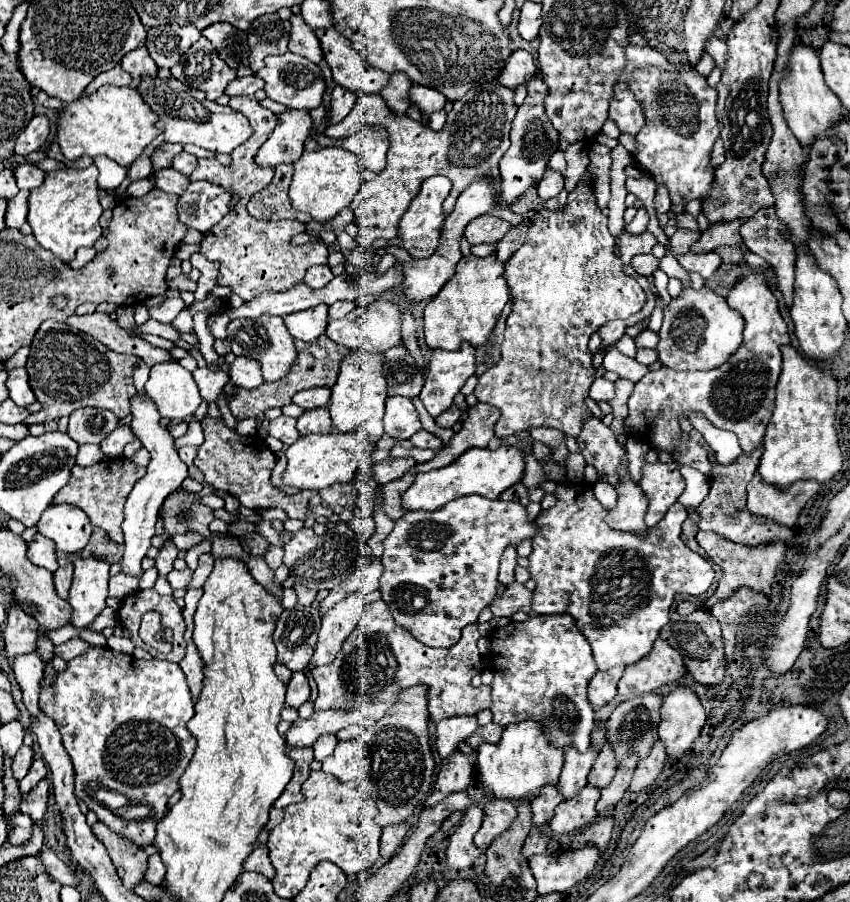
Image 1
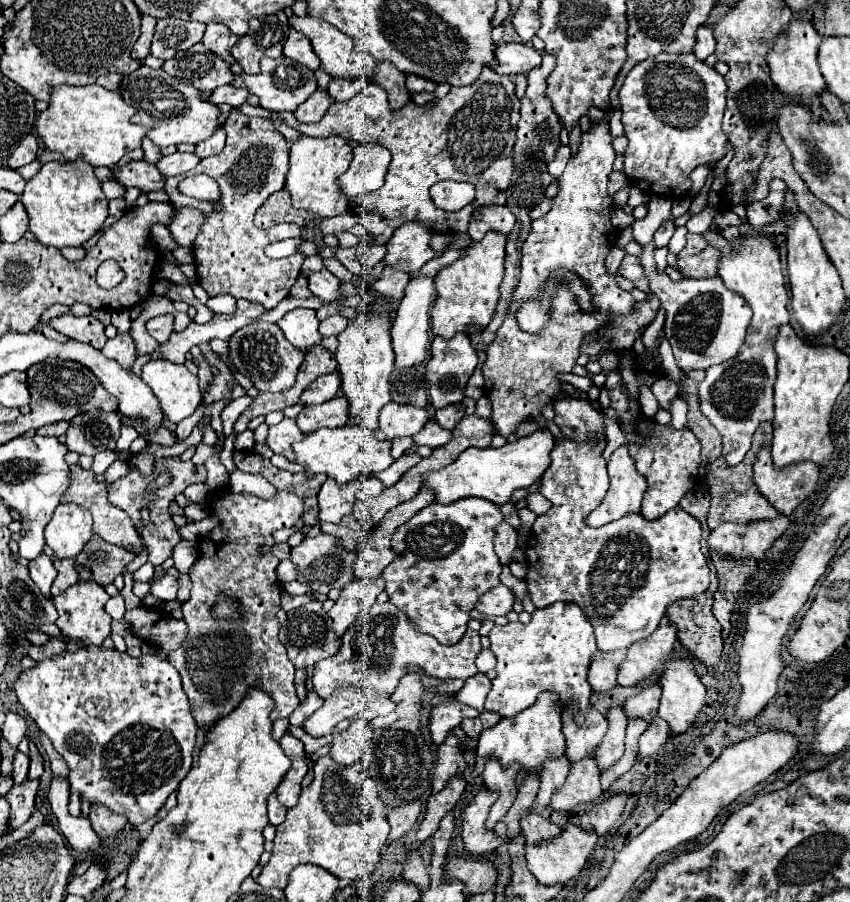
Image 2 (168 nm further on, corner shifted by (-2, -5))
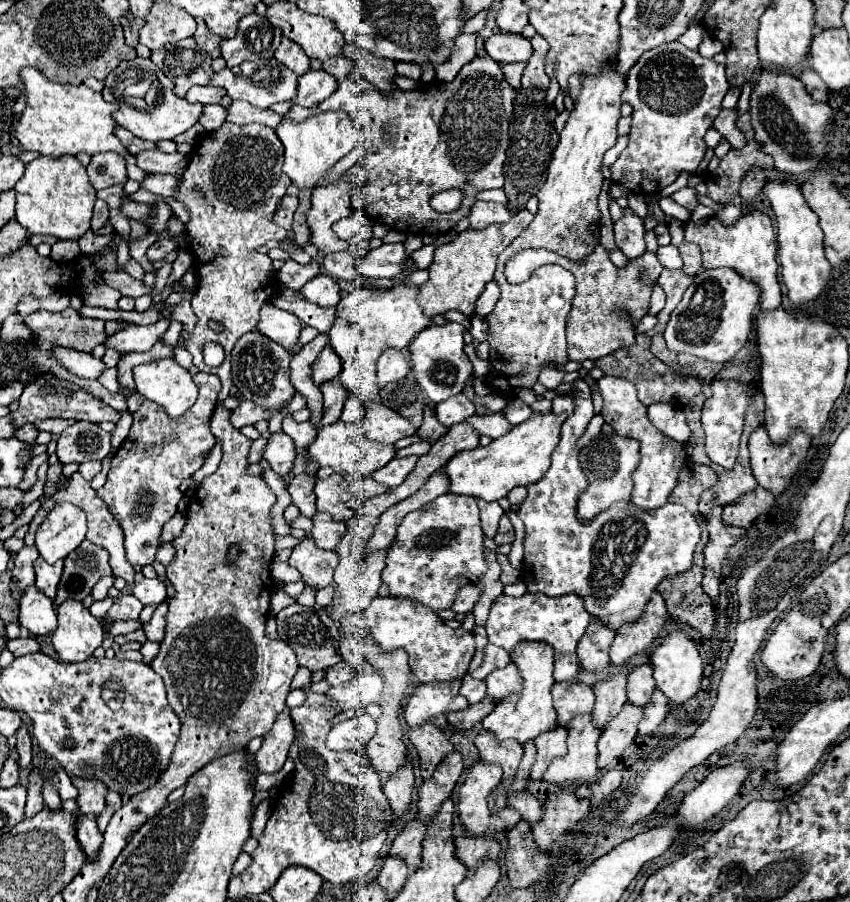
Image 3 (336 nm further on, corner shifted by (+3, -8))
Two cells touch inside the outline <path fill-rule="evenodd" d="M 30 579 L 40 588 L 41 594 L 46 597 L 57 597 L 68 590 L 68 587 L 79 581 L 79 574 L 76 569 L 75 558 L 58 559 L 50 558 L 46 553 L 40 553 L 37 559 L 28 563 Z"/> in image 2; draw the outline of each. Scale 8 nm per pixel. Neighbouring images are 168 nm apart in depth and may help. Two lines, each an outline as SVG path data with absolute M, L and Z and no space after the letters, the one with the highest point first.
M42 552L37 559L29 561L28 569L30 579L40 588L41 594L51 598L52 582L57 576L53 558L48 557L46 553Z
M53 558L53 562L57 576L52 582L51 598L57 597L57 595L64 593L64 591L68 590L68 587L79 581L75 558Z

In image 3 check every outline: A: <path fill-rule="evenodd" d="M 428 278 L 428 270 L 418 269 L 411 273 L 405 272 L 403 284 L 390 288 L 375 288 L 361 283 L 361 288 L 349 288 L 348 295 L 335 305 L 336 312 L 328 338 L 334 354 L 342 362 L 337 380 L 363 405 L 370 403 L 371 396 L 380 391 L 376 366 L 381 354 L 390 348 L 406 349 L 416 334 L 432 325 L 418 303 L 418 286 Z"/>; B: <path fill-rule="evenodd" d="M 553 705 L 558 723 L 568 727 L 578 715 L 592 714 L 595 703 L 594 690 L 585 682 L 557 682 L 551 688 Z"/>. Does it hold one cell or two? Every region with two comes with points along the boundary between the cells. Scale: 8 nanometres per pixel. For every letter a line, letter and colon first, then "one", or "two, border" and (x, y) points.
A: one
B: one

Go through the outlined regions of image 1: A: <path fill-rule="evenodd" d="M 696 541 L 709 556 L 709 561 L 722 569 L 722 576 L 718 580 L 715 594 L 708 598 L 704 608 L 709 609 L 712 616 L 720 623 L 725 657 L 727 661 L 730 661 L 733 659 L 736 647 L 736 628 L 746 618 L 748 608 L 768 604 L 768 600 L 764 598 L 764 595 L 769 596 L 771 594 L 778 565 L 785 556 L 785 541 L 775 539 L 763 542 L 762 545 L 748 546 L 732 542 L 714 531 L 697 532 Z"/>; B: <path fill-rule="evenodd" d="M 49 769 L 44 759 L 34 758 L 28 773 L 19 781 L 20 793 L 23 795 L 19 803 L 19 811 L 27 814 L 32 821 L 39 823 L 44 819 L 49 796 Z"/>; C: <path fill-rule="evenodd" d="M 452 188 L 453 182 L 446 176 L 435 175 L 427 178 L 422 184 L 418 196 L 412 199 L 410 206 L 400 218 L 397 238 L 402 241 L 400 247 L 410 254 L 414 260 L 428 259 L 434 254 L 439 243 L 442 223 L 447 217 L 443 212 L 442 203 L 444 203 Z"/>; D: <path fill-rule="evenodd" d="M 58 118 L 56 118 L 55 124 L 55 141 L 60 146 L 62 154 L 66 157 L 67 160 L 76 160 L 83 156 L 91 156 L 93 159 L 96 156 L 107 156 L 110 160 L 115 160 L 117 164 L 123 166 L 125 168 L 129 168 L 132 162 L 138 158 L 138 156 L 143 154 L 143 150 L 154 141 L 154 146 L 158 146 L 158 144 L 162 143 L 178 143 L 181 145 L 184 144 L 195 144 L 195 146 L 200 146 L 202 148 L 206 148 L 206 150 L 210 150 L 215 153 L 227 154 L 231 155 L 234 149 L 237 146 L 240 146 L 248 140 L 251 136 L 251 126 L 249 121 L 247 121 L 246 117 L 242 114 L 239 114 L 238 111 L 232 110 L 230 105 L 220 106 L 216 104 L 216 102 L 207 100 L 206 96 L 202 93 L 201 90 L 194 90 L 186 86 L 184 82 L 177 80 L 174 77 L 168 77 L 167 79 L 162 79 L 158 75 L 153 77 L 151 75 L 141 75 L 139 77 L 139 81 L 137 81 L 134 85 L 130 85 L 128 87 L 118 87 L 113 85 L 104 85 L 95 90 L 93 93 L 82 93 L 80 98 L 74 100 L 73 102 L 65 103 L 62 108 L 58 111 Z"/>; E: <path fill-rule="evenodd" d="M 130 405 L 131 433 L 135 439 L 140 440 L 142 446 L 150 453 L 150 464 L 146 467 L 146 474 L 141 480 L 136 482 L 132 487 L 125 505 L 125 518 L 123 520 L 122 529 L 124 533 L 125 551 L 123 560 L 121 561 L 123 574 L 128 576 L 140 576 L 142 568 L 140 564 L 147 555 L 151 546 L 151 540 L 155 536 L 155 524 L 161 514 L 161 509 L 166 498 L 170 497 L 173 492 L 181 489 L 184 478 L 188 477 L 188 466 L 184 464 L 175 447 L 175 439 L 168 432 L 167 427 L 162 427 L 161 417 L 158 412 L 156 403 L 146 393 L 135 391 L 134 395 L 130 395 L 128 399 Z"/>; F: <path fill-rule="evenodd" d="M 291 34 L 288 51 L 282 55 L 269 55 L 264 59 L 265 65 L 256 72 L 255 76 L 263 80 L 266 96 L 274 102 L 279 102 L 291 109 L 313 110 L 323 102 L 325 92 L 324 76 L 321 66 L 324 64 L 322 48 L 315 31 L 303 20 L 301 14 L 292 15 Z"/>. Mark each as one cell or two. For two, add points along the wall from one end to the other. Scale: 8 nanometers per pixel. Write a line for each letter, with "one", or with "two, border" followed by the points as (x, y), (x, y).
A: two, border (763, 595), (754, 589), (744, 586), (737, 589), (726, 600), (718, 600), (710, 609)
B: two, border (47, 778), (40, 779), (23, 795)
C: one
D: two, border (134, 85), (142, 101), (157, 117), (156, 124), (160, 131), (153, 140)
E: one
F: two, border (288, 51), (298, 53), (319, 65)

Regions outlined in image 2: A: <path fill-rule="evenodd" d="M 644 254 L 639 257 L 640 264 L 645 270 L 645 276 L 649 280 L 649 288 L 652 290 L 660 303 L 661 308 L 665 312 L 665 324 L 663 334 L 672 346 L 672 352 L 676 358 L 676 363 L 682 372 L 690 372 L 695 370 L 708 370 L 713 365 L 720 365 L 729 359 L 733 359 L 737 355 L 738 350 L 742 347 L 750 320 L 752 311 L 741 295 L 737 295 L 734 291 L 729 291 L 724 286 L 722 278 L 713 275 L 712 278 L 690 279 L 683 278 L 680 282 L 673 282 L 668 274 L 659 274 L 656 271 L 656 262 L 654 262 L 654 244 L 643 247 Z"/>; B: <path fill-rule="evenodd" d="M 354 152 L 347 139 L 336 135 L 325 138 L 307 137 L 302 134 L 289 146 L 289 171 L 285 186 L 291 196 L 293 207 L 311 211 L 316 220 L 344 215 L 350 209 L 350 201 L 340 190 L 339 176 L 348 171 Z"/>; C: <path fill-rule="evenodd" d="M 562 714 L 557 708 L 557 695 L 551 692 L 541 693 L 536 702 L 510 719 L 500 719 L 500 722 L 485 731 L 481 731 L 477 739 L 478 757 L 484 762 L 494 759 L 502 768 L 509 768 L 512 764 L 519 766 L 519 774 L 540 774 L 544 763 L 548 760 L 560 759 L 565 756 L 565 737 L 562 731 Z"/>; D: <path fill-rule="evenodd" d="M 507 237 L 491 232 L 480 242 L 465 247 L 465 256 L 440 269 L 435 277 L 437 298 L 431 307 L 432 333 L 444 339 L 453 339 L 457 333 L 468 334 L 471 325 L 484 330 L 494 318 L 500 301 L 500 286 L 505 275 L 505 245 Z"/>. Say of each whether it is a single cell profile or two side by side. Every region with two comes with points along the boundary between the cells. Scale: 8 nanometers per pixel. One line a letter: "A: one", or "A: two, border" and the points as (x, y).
A: one
B: one
C: one
D: one

